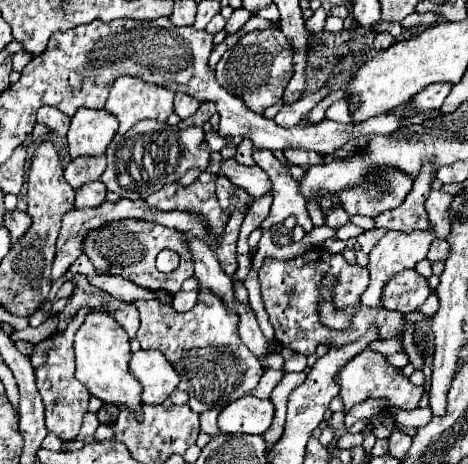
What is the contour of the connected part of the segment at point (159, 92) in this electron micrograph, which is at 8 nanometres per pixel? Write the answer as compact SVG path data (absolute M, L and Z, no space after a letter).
M121 76L109 92L105 110L119 120L119 134L125 134L139 120L165 122L173 112L173 92L133 76Z

